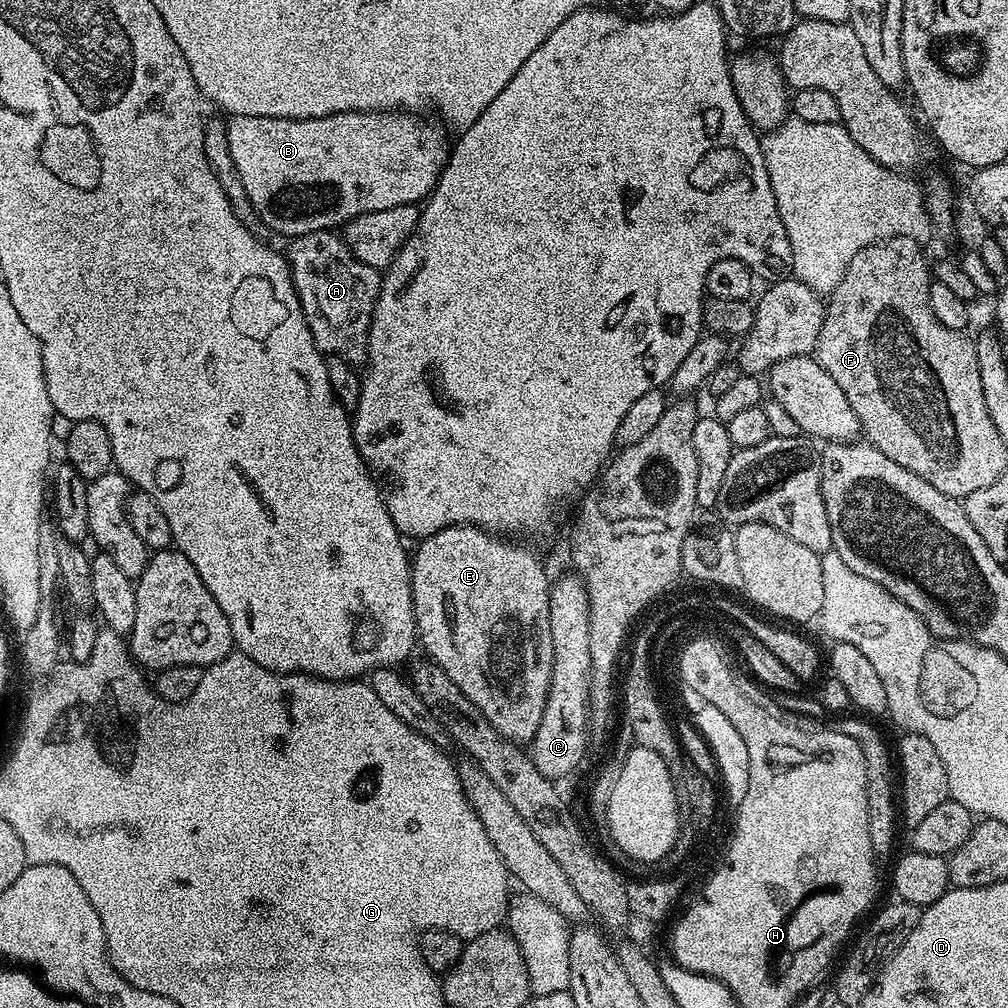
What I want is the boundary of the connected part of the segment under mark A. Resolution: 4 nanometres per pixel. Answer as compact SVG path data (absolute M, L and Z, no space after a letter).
M332 230L302 234L289 244L292 245L286 248L288 269L292 272L294 290L298 294L306 326L310 326L310 334L318 350L324 353L325 357L337 356L353 366L363 365L368 358L368 331L372 325L372 315L380 293L381 273L366 266L366 262L354 258L354 254L346 246L343 235Z

